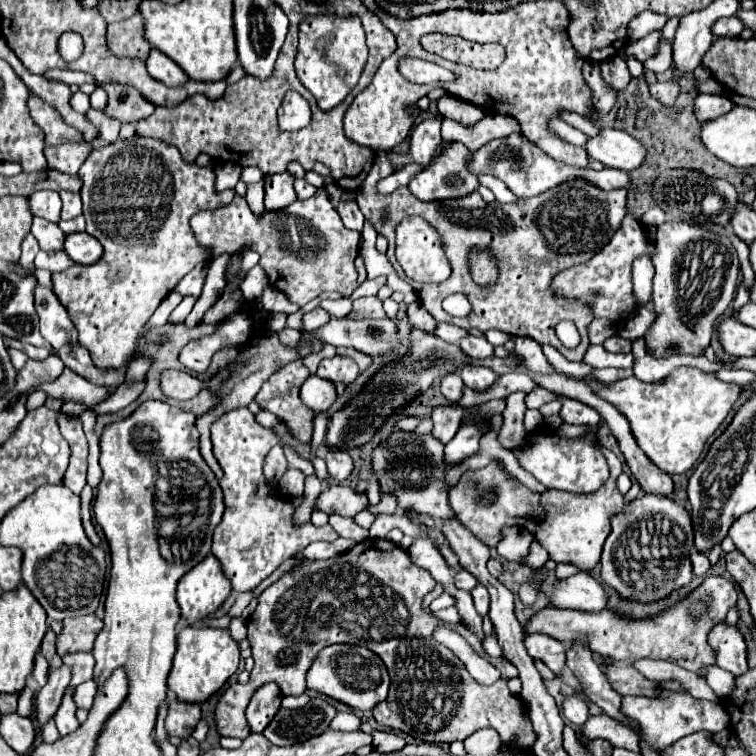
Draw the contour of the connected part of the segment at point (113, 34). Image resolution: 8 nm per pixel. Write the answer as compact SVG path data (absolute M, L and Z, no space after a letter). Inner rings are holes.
M136 14L128 20L108 24L108 48L116 56L146 60L150 44L144 38L144 18Z

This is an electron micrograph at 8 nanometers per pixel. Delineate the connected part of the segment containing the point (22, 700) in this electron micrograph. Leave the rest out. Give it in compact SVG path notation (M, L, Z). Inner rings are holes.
M24 688L18 696L18 714L24 718L34 716L34 692L30 688Z

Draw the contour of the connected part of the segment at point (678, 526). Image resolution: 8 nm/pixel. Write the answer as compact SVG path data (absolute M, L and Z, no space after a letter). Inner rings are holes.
M644 494L642 498L636 498L630 504L626 504L622 512L612 516L610 526L612 526L612 532L606 538L600 566L602 566L604 582L612 586L622 598L640 600L640 602L660 600L660 598L666 598L672 590L690 584L692 564L688 556L694 546L694 534L692 534L690 514L680 504L664 496ZM640 542L646 542L650 550L650 558L644 558L644 556L628 558L628 548L632 550L632 546L636 548L636 544ZM652 548L660 550L660 558L652 556Z

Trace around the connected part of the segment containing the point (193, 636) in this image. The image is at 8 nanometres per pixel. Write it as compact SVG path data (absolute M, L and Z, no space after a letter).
M190 624L186 630L178 632L176 654L166 684L168 690L176 694L178 700L190 704L202 704L226 684L226 680L238 670L238 664L240 664L240 650L238 644L228 634L228 630L192 628Z

